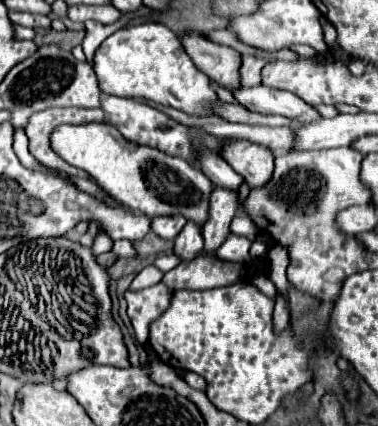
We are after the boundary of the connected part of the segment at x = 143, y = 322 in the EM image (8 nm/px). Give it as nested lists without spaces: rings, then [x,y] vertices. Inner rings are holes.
[[[163,282],[145,288],[145,290],[127,290],[127,316],[135,328],[135,336],[139,344],[147,344],[149,338],[149,324],[163,314],[165,306],[171,302],[171,292]]]

